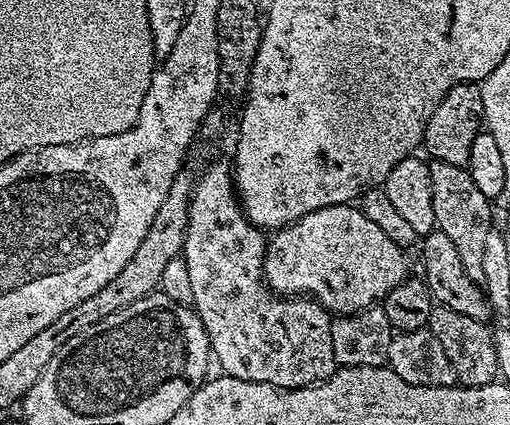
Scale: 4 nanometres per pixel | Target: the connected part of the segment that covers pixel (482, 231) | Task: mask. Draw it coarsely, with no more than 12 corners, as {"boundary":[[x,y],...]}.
{"boundary":[[431,160],[435,227],[485,282],[492,201],[466,168]]}

